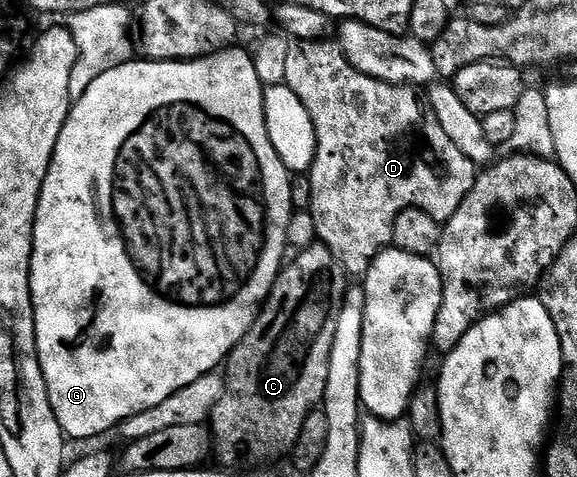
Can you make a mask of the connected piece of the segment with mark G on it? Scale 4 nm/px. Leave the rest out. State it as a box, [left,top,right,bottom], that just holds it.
[29,45,294,440]

